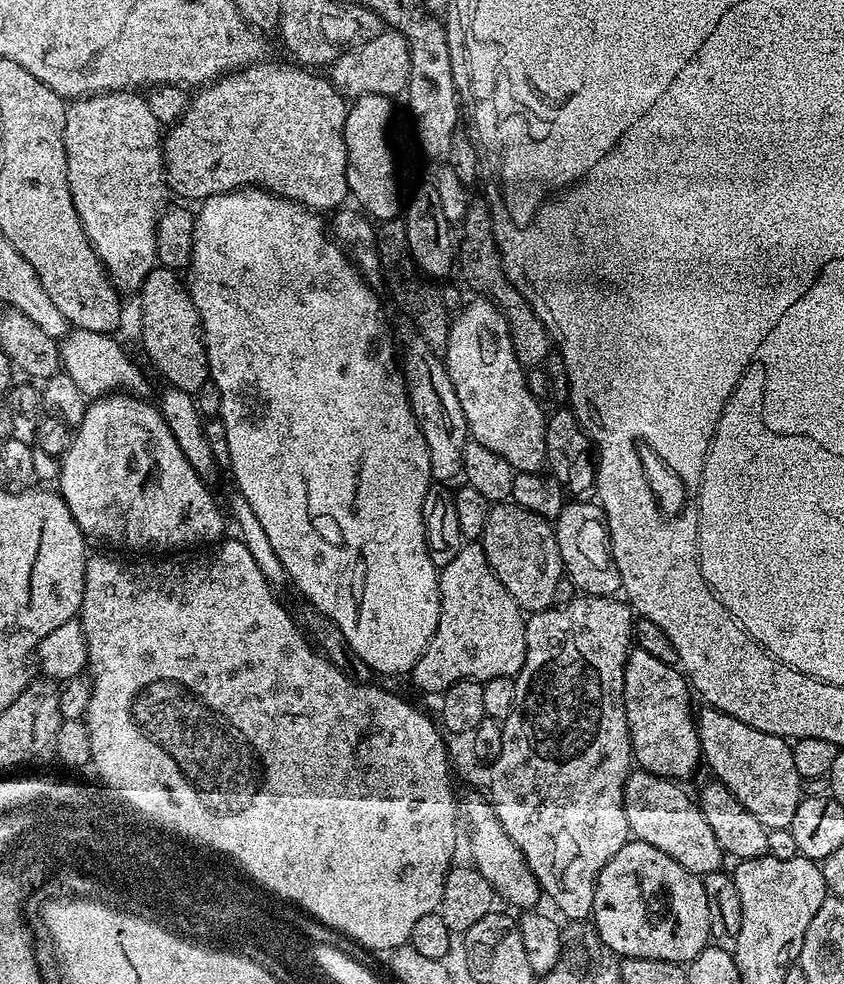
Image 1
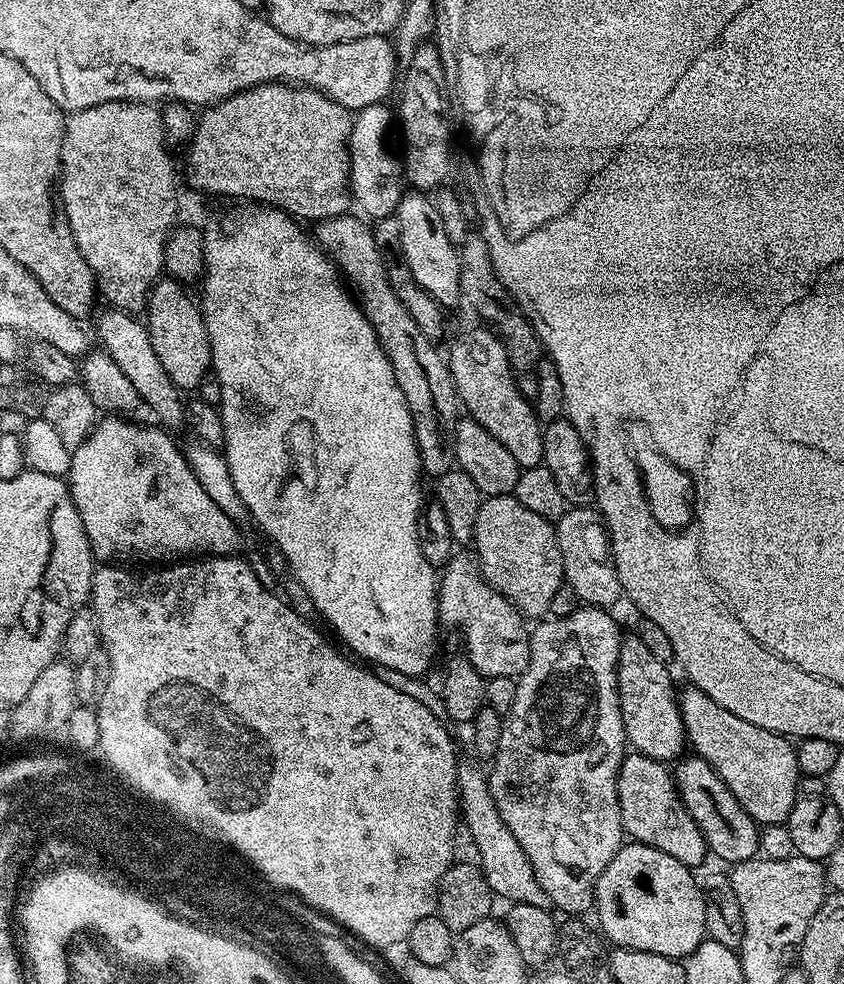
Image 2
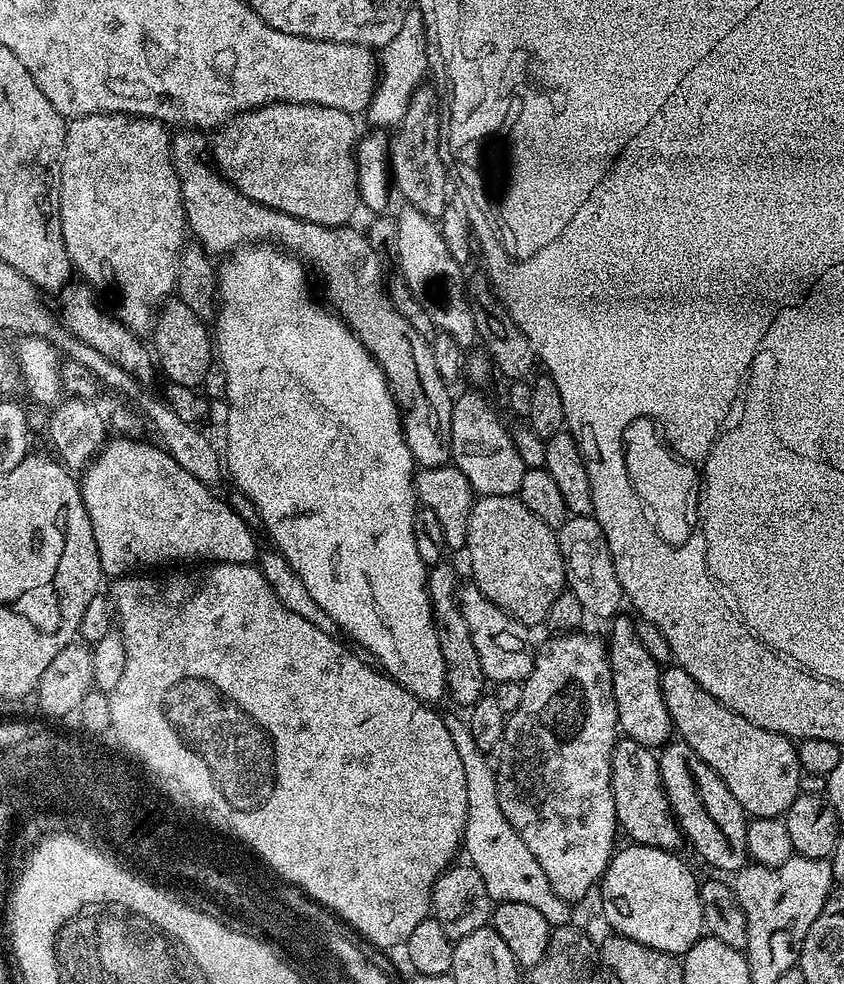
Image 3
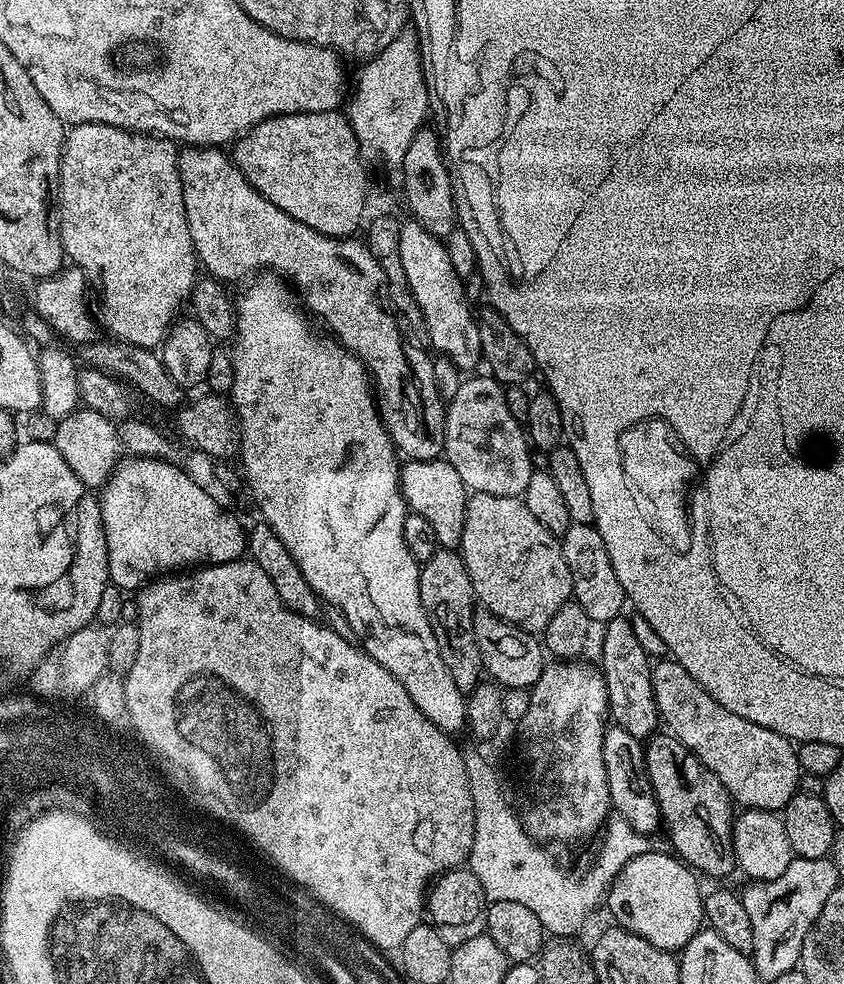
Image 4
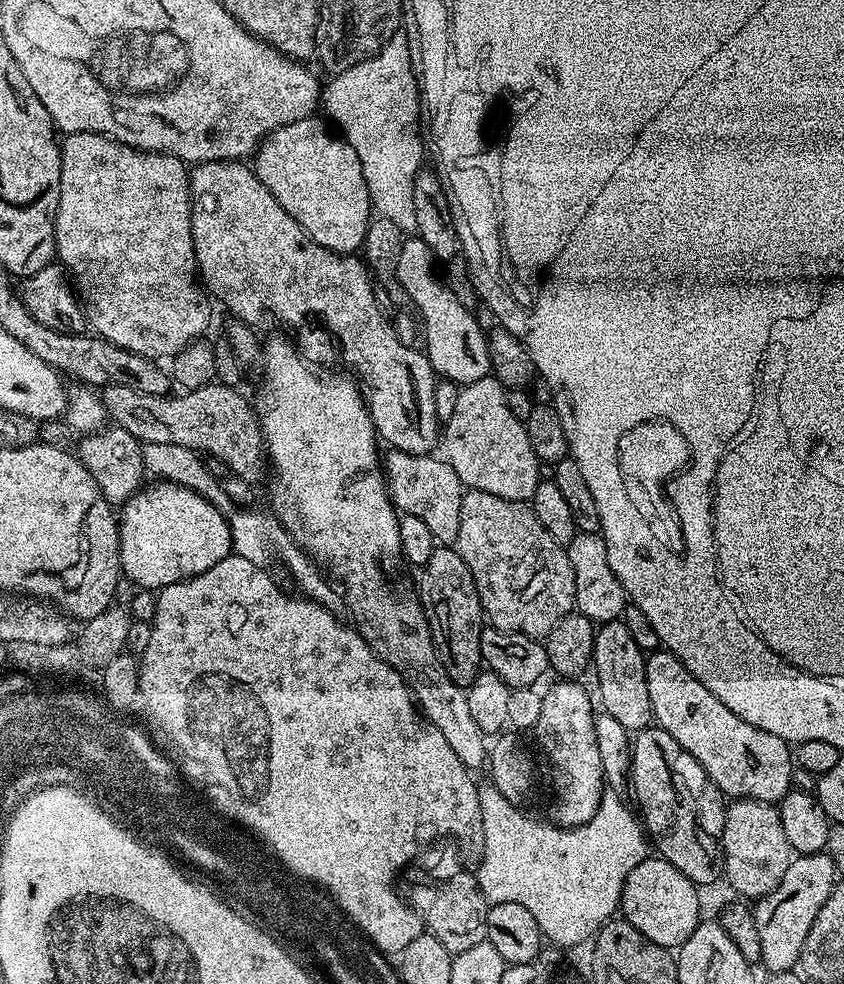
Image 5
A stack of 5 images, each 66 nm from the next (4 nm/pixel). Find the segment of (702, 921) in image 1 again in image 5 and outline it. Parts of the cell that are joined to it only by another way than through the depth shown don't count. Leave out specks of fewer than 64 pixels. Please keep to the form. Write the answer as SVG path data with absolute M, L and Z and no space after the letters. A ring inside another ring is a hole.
M649 858L630 870L630 878L626 878L626 886L620 895L619 915L631 924L650 942L669 950L679 949L681 944L694 934L694 930L702 922L700 916L700 896L697 885L682 874L670 862L659 858Z

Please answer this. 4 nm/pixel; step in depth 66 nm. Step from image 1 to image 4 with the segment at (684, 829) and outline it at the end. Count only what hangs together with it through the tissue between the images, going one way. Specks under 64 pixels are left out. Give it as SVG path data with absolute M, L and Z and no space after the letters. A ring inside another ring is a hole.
M615 726L605 727L602 742L602 762L606 762L606 786L610 790L611 811L621 816L634 830L651 837L655 828L661 827L660 807L652 793L648 774L644 771L645 745L634 734Z

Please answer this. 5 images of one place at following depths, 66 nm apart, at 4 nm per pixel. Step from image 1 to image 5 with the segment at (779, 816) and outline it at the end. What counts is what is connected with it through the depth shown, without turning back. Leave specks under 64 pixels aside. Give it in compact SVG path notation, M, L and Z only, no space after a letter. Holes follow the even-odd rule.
M656 650L645 659L646 690L650 694L653 721L686 754L690 754L706 770L706 774L725 797L761 800L776 804L790 791L794 771L793 749L778 734L758 730L750 722L742 722L734 710L726 710L673 652Z

